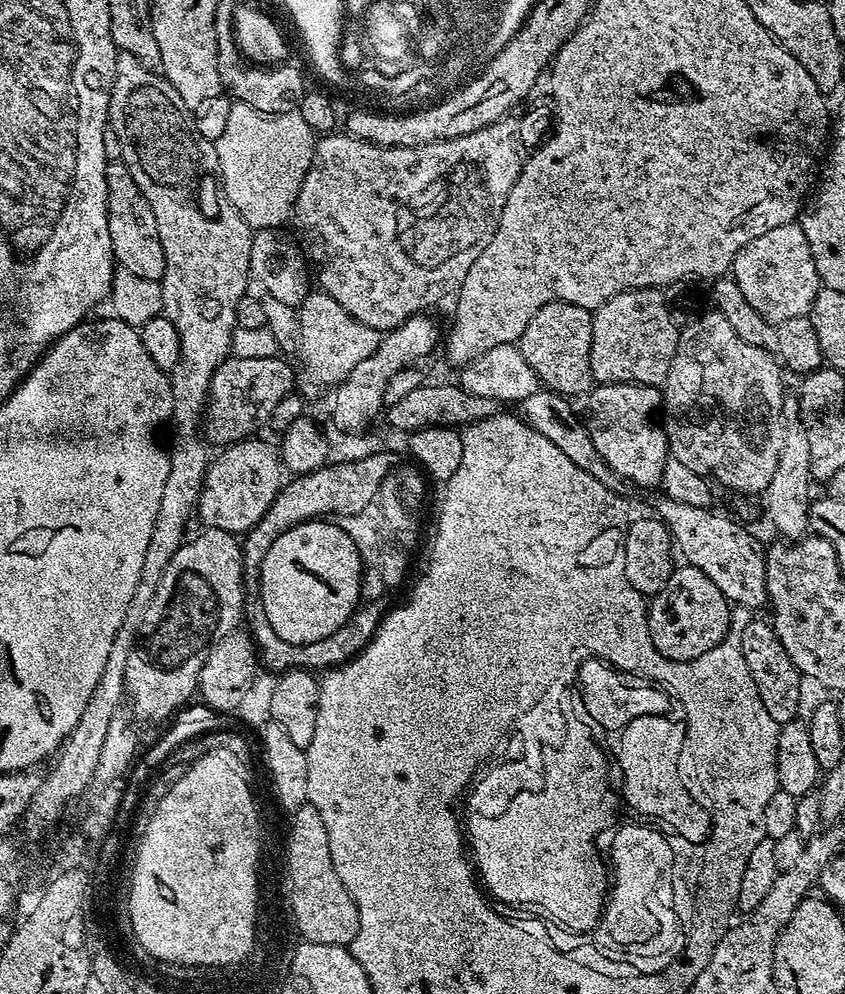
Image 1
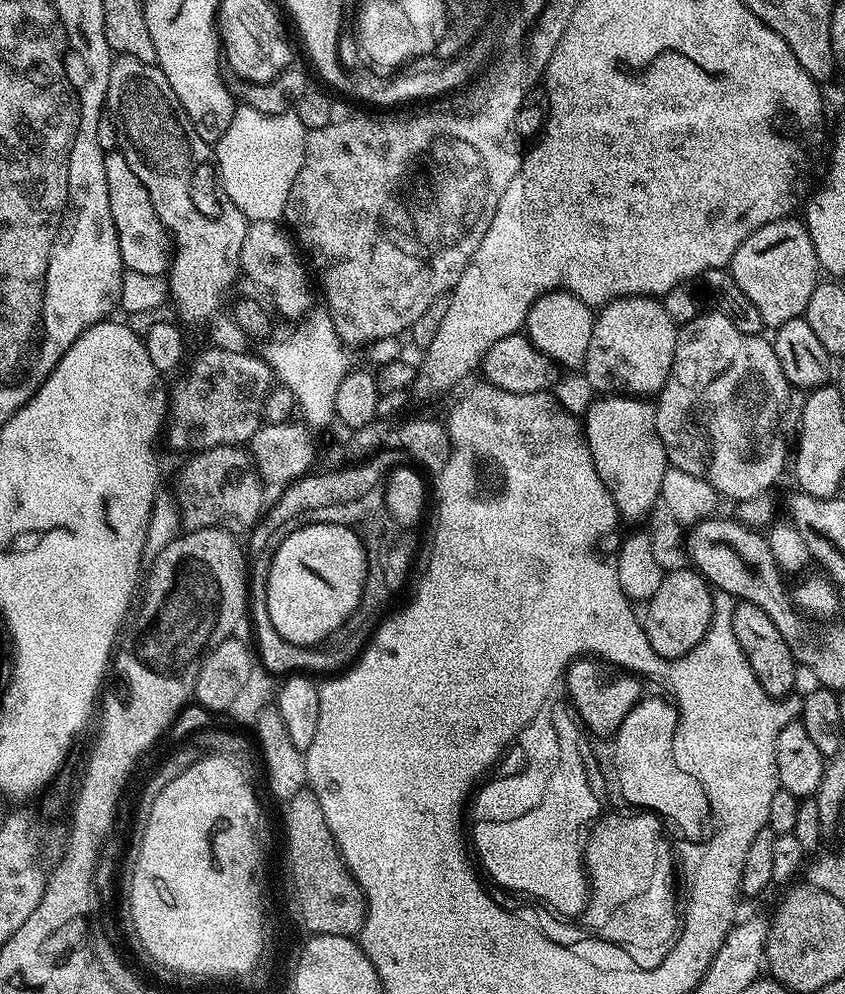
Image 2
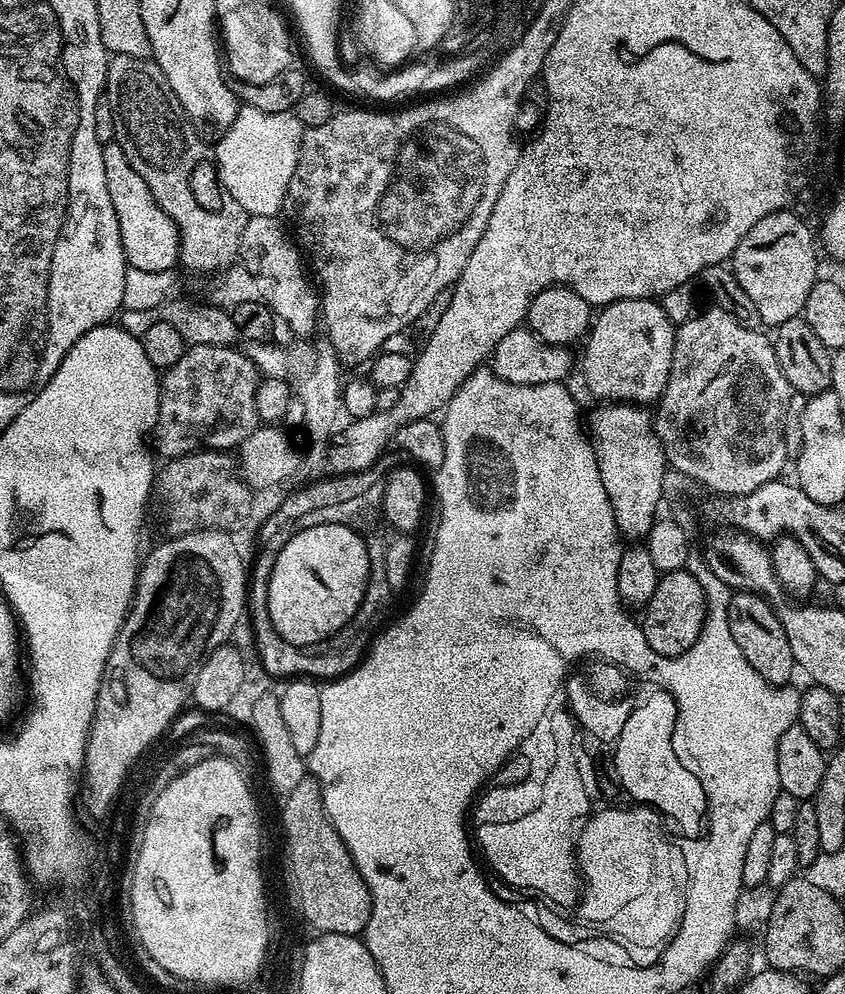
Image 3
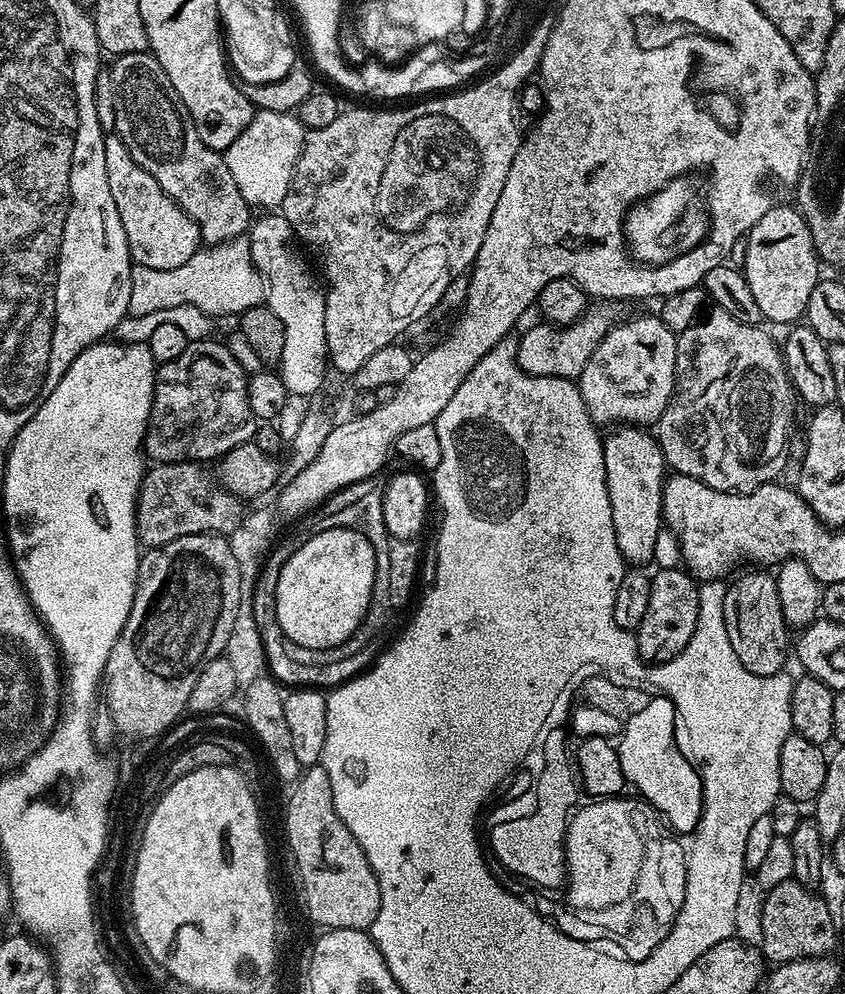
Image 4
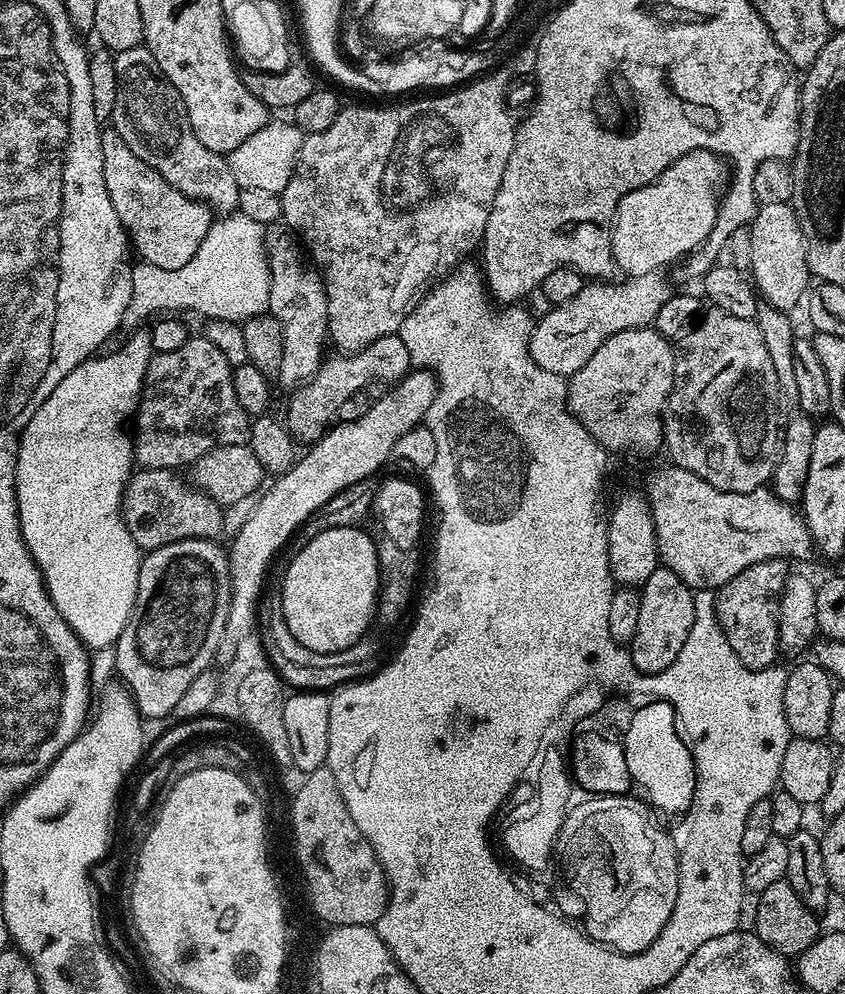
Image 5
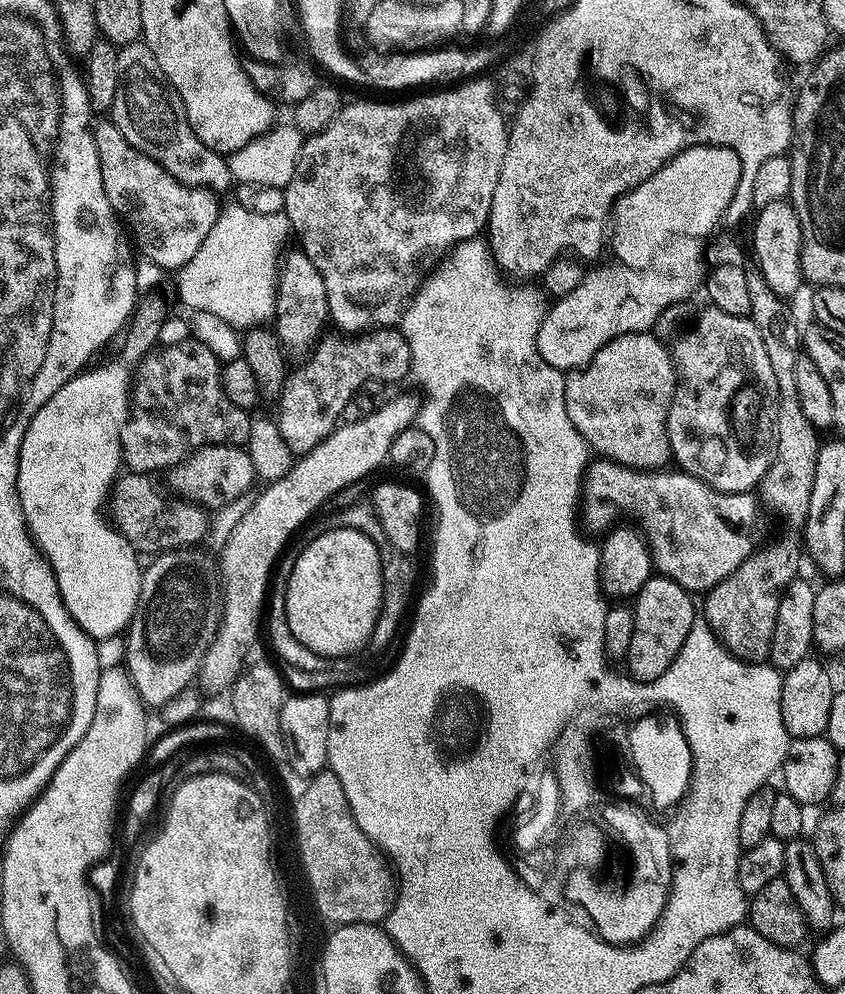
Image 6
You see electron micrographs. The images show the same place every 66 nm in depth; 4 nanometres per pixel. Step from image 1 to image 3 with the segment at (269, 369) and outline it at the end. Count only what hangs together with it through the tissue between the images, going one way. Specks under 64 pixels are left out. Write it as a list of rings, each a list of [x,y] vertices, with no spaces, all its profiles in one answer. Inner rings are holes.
[[[194,344],[185,347],[182,358],[166,369],[160,382],[160,405],[154,429],[155,451],[160,451],[164,458],[175,458],[188,456],[191,452],[235,449],[258,427],[257,383],[257,368],[244,356],[243,351],[222,345]]]

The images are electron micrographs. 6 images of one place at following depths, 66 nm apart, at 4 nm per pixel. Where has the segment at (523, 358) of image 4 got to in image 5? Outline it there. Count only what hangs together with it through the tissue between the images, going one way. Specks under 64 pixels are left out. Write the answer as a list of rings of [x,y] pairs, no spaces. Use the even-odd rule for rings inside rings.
[[[644,272],[629,280],[612,282],[586,282],[570,302],[549,307],[541,320],[535,321],[528,343],[530,354],[542,370],[571,378],[586,362],[590,362],[594,350],[614,334],[622,330],[649,327],[655,321],[662,302],[670,295],[668,284],[660,272]]]

